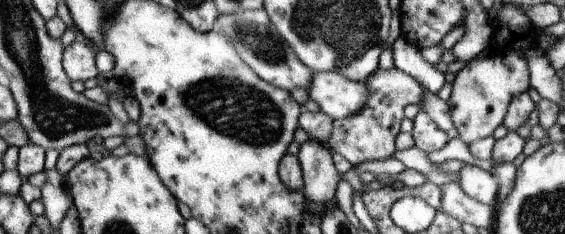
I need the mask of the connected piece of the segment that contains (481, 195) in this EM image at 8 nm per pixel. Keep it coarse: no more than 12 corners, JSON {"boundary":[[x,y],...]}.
{"boundary":[[465,164],[459,184],[465,194],[498,207],[492,172]]}

